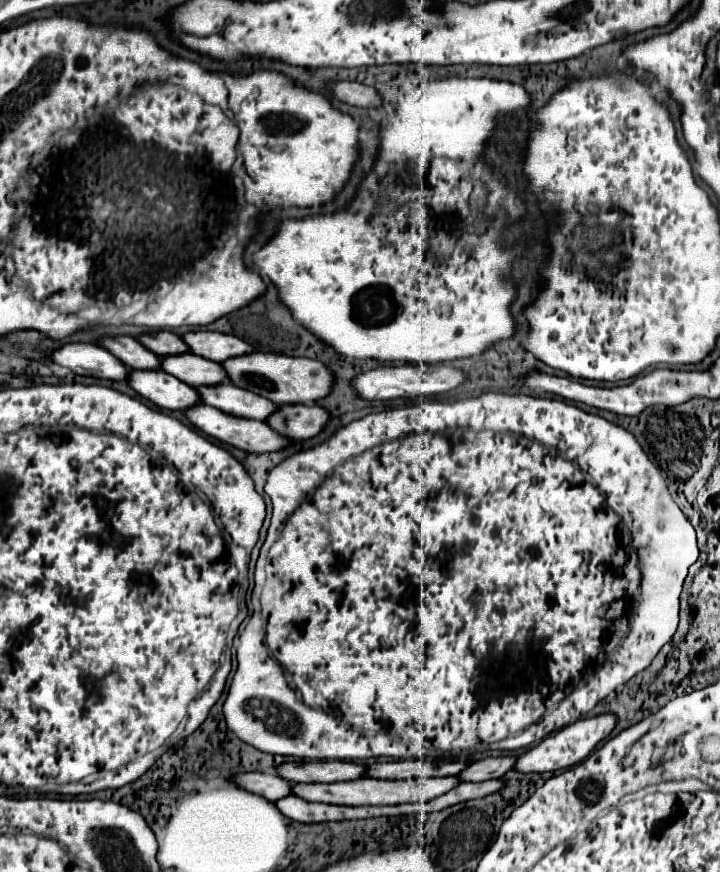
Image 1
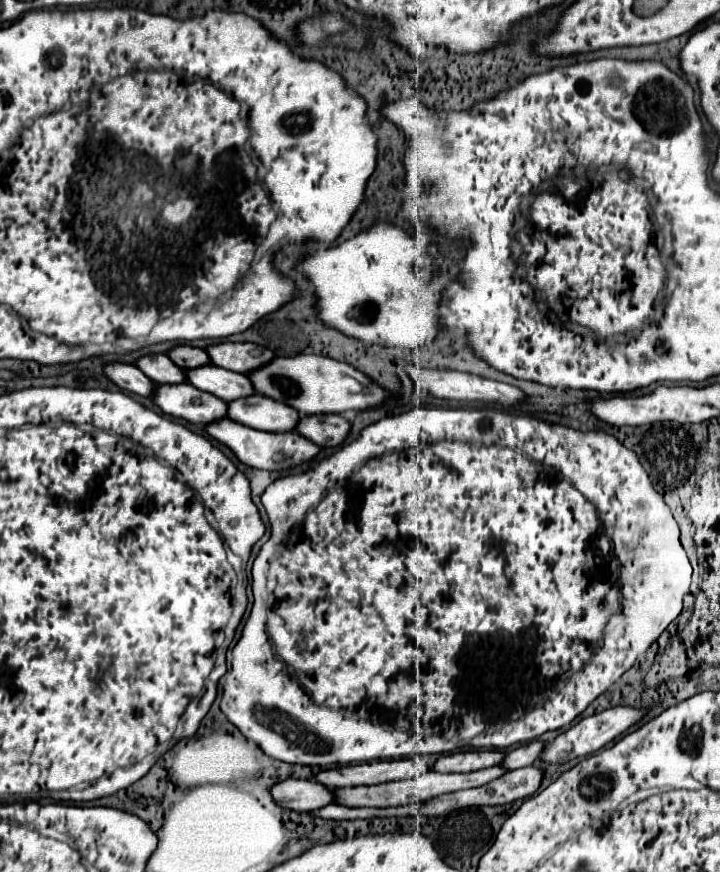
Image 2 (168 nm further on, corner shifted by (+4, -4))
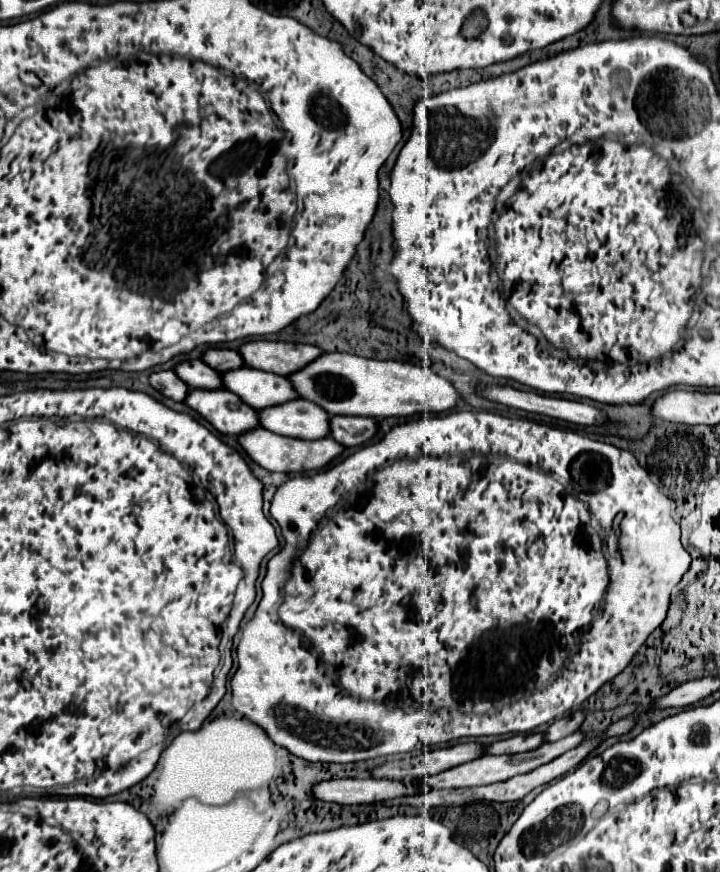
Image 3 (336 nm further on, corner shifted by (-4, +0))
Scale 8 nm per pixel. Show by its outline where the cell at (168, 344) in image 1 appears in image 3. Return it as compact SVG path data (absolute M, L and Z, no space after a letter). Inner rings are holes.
M209 349L205 351L203 361L219 373L227 373L245 365L239 351L231 351L231 349Z

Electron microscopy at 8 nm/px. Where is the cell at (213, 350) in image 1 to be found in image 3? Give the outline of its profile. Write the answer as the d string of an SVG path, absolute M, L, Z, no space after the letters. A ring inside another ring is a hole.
M259 339L245 343L239 353L245 357L245 363L253 369L289 375L301 369L301 365L309 365L309 361L313 361L313 357L319 357L323 349L303 343L277 343Z

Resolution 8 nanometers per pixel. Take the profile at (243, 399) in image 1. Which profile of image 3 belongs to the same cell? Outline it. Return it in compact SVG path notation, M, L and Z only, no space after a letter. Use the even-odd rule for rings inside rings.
M293 399L283 405L267 407L259 411L261 425L277 435L297 439L323 439L329 437L329 413L313 401Z

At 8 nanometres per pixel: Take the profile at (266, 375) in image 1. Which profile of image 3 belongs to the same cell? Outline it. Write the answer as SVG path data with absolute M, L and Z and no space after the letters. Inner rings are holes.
M323 353L319 359L289 375L301 399L313 401L329 415L361 417L413 417L417 413L451 411L459 401L459 391L429 367L403 361L377 361L351 353Z

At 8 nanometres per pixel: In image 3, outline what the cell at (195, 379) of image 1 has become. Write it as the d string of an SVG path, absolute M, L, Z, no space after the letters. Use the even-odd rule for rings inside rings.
M247 365L223 373L223 385L231 393L237 393L249 407L257 411L287 403L289 399L297 399L297 395L293 393L293 385L289 385L287 377L259 371Z

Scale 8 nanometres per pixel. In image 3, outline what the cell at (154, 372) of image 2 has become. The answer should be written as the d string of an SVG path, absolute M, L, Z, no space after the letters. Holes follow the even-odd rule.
M201 359L195 361L185 361L181 365L177 365L175 373L191 387L191 389L223 389L221 385L221 373L217 373L215 369L211 369L207 363L203 363Z

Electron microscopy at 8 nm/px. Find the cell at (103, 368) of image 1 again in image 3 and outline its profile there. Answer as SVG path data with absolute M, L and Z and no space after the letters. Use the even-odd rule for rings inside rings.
M173 371L153 373L151 375L151 385L173 401L183 401L189 393L189 385L185 385Z

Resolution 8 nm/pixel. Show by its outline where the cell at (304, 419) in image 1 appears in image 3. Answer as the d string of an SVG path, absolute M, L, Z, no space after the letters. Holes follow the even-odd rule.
M331 417L331 435L345 447L357 447L373 439L377 433L377 419L371 417Z

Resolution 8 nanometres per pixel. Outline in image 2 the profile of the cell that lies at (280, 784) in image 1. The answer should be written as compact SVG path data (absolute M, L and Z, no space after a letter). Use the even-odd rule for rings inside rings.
M285 779L275 783L269 793L279 807L293 811L313 811L333 803L331 789L313 779Z

